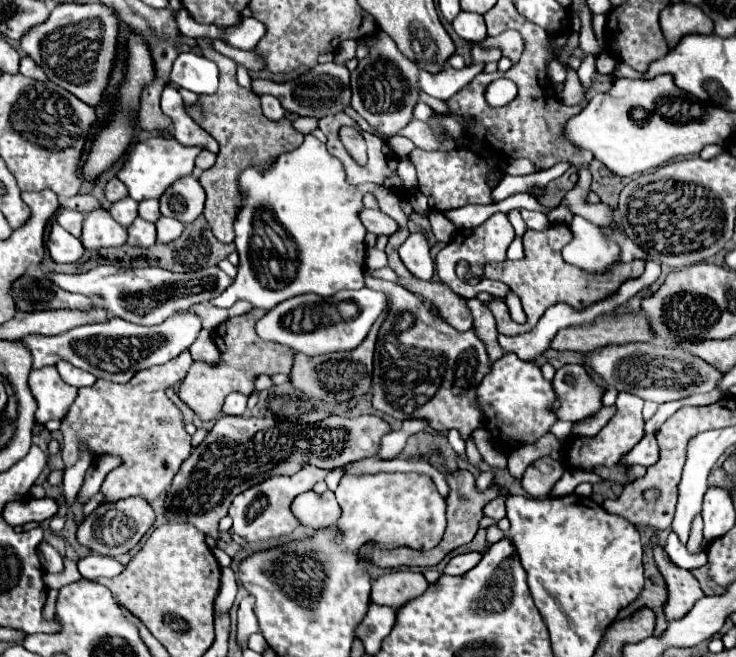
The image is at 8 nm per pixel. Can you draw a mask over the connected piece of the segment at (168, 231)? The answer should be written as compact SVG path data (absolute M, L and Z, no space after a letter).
M161 217L155 223L155 227L157 227L157 243L171 243L183 233L183 223L169 217Z

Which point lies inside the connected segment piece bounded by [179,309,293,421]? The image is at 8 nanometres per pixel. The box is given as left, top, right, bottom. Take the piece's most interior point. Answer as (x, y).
(244, 354)

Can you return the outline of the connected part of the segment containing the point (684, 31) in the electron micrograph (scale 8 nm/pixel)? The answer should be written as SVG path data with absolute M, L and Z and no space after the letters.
M685 1L669 3L661 11L661 31L667 39L669 49L673 49L685 35L691 35L691 33L711 35L713 21L699 7L693 7Z

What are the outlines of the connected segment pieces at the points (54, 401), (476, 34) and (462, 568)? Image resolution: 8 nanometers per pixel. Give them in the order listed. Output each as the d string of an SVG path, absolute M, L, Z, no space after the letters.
M55 367L33 369L29 375L29 387L39 405L35 419L41 425L51 419L63 419L77 395L77 387L63 383Z
M465 11L459 13L457 19L453 21L453 29L459 37L471 43L481 43L487 37L485 21L481 15L475 15L475 13L465 13Z
M463 553L463 555L453 557L453 559L445 565L443 573L445 573L445 575L463 575L463 573L467 573L469 569L473 569L479 561L481 561L481 553Z

